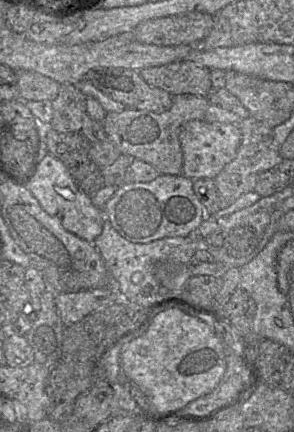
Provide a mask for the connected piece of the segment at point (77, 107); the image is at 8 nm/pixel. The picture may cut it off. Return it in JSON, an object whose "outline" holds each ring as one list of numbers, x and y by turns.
{"outline":[[60,84,58,95,52,100,52,120,48,127,57,132,79,132,84,134,91,143,96,143,106,139,103,122,92,119,86,111,86,97,73,84]]}

